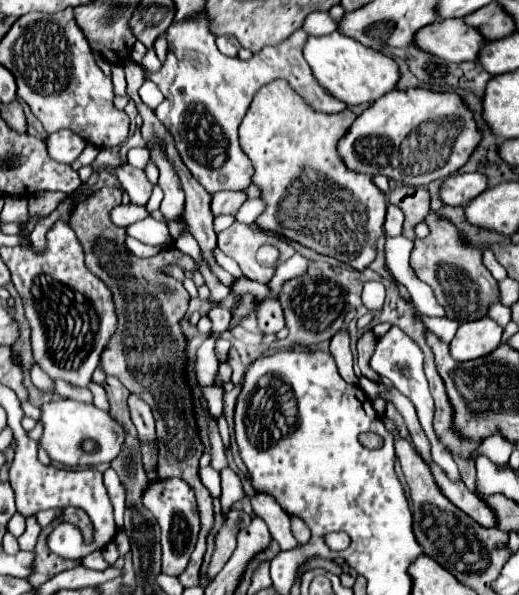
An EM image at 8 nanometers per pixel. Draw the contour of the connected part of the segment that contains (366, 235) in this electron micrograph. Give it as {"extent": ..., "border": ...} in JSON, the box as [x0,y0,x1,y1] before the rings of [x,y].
{"extent":[240,80,386,268],"border":[[[274,80],[272,84],[260,88],[240,124],[240,146],[254,166],[252,184],[260,188],[260,198],[266,204],[264,212],[256,220],[256,226],[276,236],[294,240],[318,254],[346,262],[352,268],[354,264],[374,262],[376,242],[384,234],[382,224],[386,216],[386,196],[372,184],[372,178],[344,168],[344,162],[336,152],[338,138],[344,136],[346,128],[350,128],[354,120],[356,114],[350,110],[340,114],[312,112],[312,108],[288,90],[282,80]]]}

